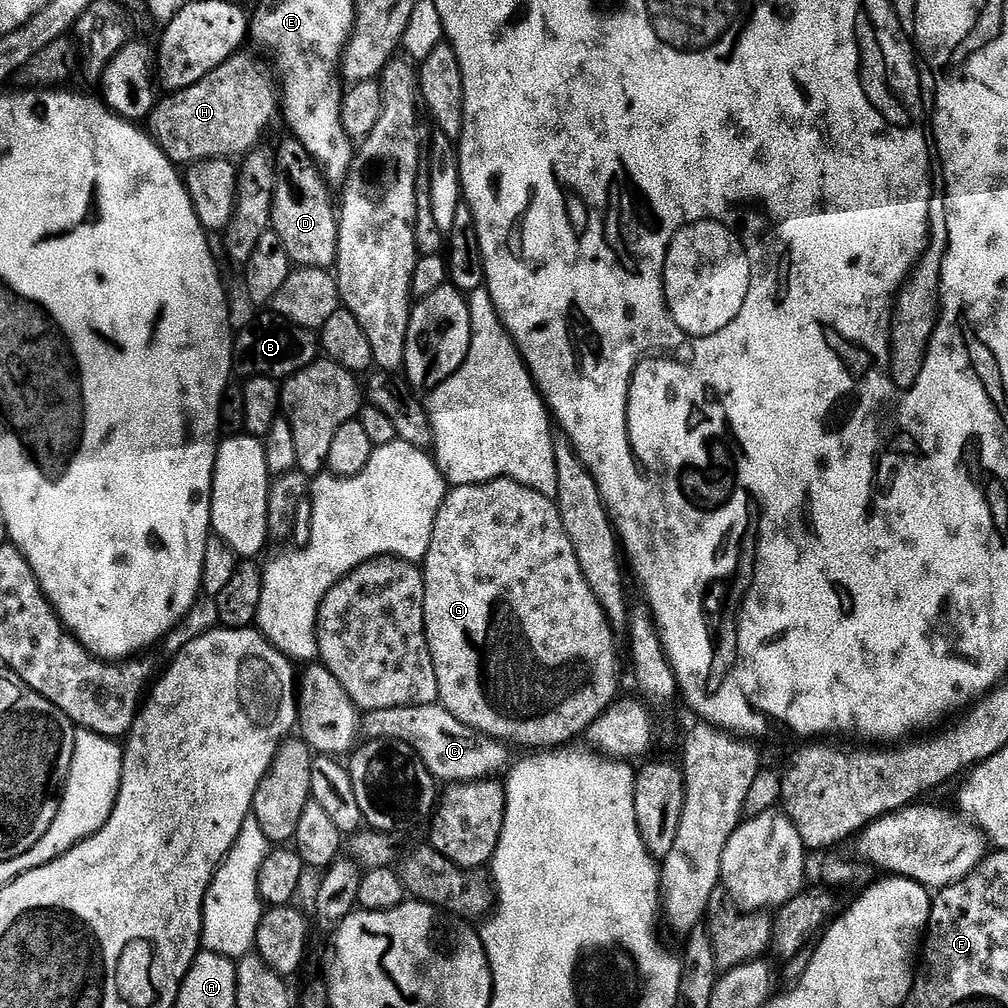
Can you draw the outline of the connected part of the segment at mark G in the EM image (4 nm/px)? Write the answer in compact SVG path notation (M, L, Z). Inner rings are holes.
M499 479L491 480L485 484L461 484L453 487L451 491L445 495L444 505L438 510L438 518L434 522L434 534L430 538L430 550L425 554L422 561L422 571L424 573L424 633L428 639L428 649L432 655L434 662L434 674L438 678L438 694L440 695L439 703L444 706L446 711L473 731L492 737L496 741L500 741L505 746L513 746L517 744L520 748L530 748L526 750L552 750L557 746L567 745L576 735L587 733L588 727L600 717L603 712L608 711L617 699L616 691L620 688L620 660L616 657L616 640L617 633L613 632L612 627L608 625L608 619L604 617L602 606L598 606L598 598L594 598L594 594L590 590L590 586L586 582L586 578L582 578L582 566L578 566L578 554L574 554L574 546L570 546L570 538L566 534L566 530L562 526L562 518L560 511L556 509L556 501L551 496L543 496L538 494L532 488L527 488L524 484L519 484L513 480Z

